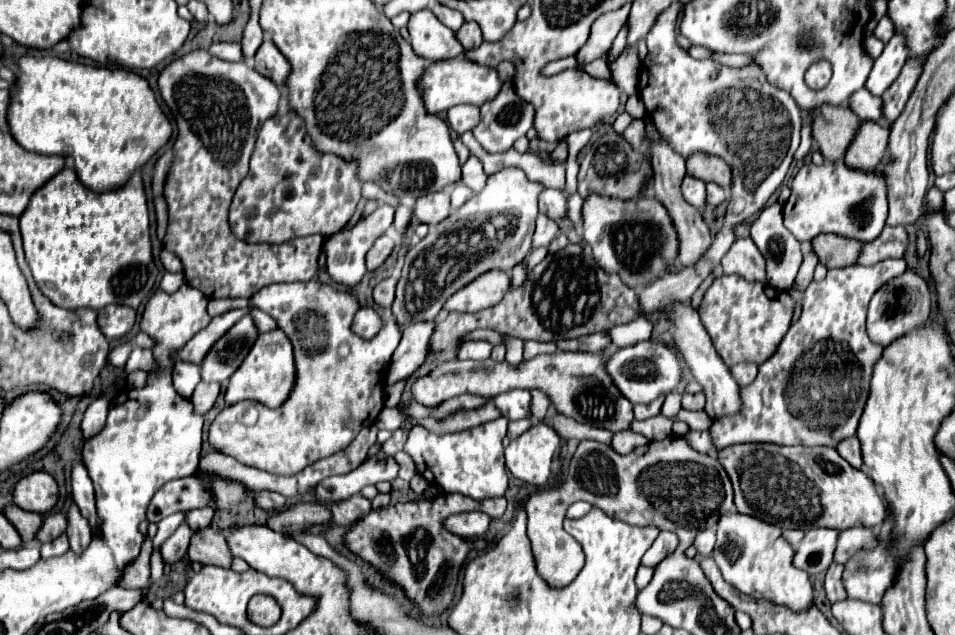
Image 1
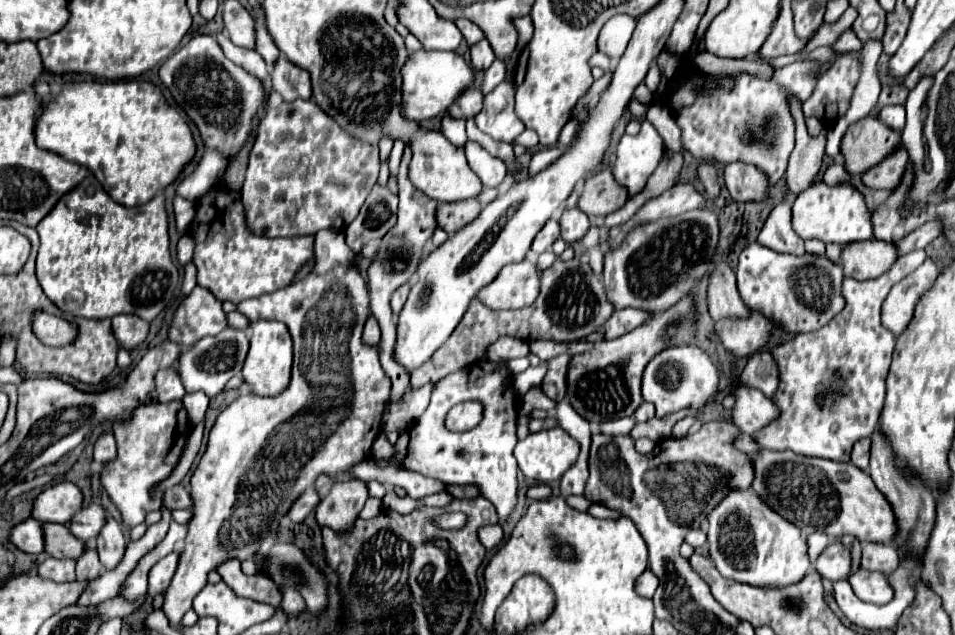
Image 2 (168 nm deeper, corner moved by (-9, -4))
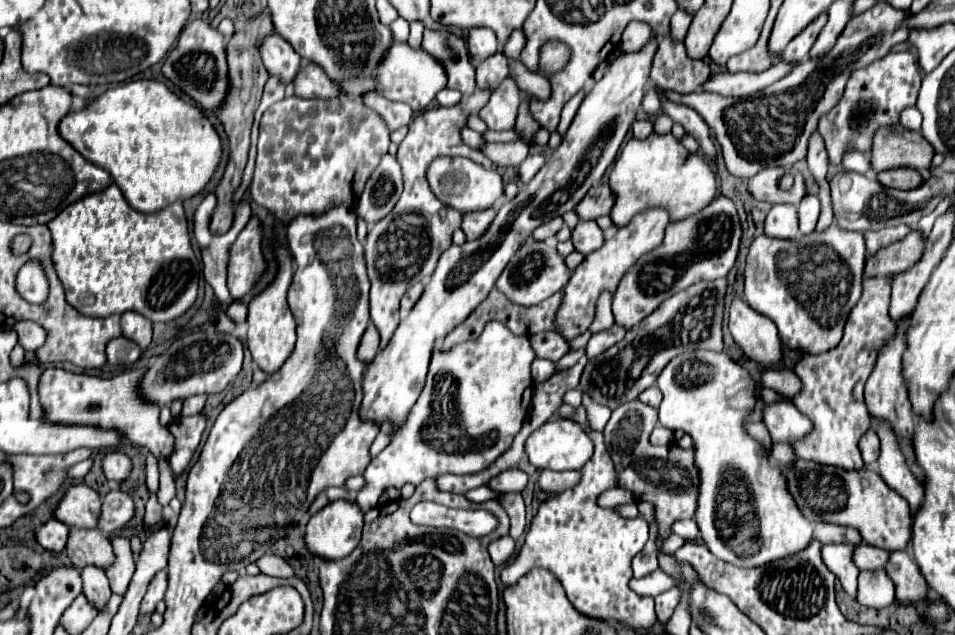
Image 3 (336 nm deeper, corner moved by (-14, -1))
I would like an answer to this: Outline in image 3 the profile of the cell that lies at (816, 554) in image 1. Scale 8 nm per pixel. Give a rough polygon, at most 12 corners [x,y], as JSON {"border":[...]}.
{"border":[[860,544],[852,554],[858,570],[882,568],[886,550]]}

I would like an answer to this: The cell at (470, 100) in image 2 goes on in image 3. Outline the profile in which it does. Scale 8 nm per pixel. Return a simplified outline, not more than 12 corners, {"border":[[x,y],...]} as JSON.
{"border":[[424,30],[422,50],[446,66],[450,90],[476,90],[462,38]]}

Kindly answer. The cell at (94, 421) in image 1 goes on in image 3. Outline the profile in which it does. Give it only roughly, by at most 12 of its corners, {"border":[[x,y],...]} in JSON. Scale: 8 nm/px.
{"border":[[110,452],[102,460],[110,482],[122,482],[130,474],[130,458]]}

